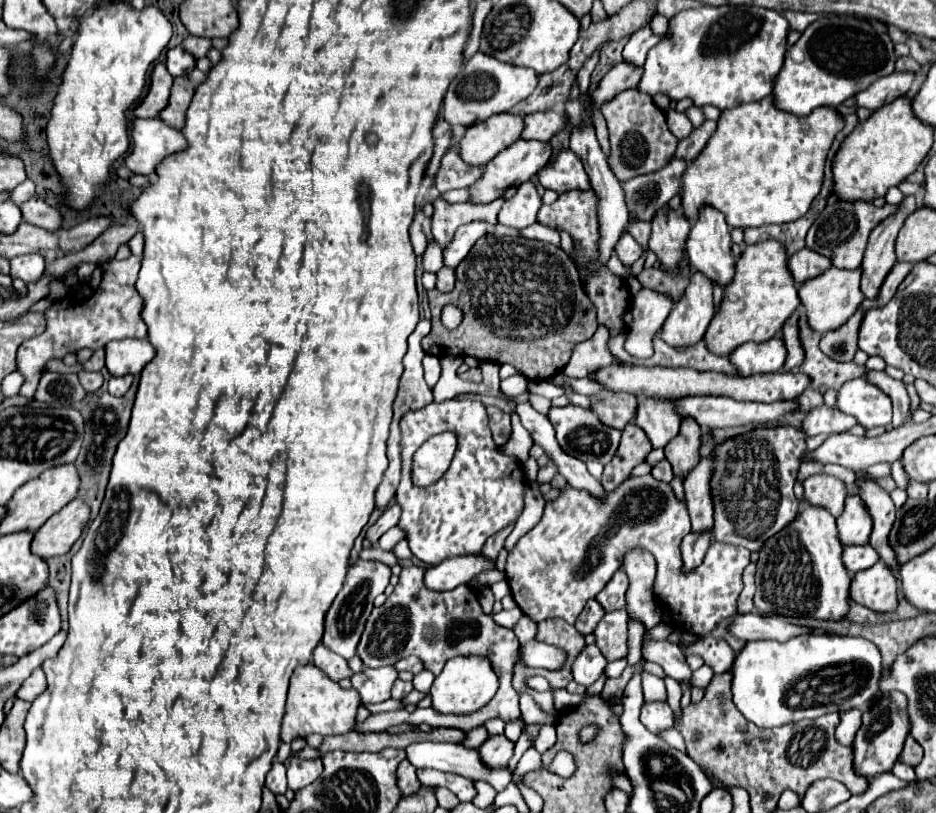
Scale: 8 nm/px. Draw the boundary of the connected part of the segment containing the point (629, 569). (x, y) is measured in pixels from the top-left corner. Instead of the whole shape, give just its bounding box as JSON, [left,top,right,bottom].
[622,550,662,630]

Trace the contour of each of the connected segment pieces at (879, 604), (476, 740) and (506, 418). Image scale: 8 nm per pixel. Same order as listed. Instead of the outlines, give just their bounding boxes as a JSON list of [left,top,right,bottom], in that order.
[[850,560,898,612],[462,726,488,748],[490,408,510,446]]

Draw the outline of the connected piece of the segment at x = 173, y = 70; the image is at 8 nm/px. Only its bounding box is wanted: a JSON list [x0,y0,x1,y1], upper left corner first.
[166,46,196,78]

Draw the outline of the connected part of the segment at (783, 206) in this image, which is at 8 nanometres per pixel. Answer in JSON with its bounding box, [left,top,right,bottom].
[684,96,844,228]

